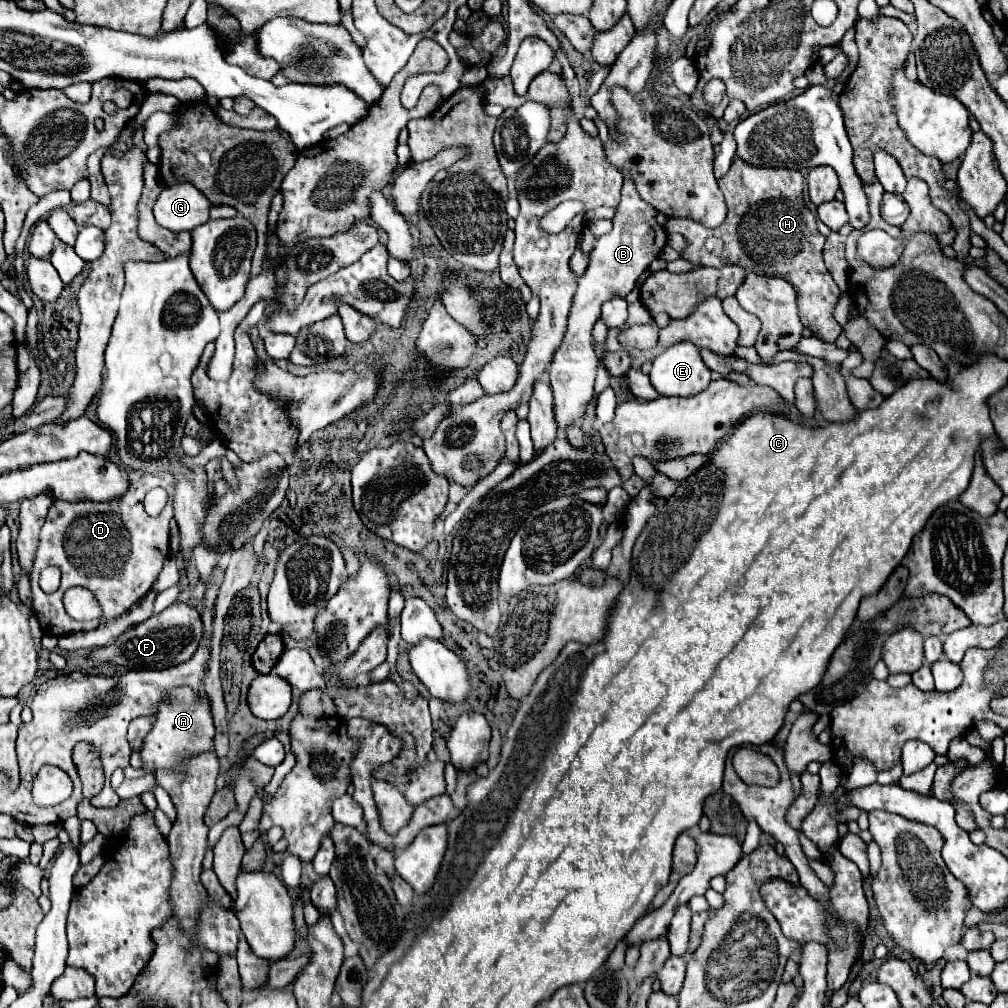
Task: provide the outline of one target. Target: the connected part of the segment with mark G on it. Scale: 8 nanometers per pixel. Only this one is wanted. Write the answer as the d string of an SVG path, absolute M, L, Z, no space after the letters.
M177 183L161 191L153 215L159 225L171 231L193 231L209 221L211 203L191 183Z

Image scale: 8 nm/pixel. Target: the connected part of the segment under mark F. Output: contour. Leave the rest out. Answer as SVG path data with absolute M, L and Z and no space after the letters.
M177 601L171 607L163 609L159 615L153 615L147 621L135 625L133 629L121 633L111 645L93 649L89 657L125 669L167 669L191 659L191 655L199 647L201 637L203 637L203 623L199 611L191 605Z

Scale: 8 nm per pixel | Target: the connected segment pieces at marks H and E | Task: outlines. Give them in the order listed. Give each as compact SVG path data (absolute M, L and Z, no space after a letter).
M735 161L729 173L721 177L719 189L725 195L727 219L717 229L703 227L693 219L669 219L667 233L681 233L687 241L681 257L707 267L739 265L757 275L783 277L797 291L799 317L813 335L825 343L835 343L841 333L833 317L841 289L823 263L825 237L817 231L817 219L803 201L805 181L791 169L757 169Z
M679 341L653 361L649 377L661 395L691 397L709 385L711 371L705 367L695 343Z

